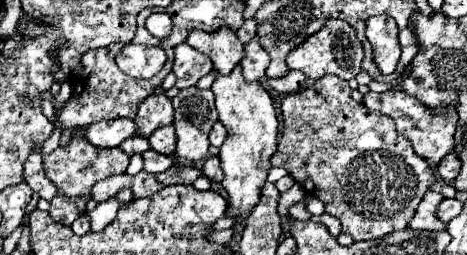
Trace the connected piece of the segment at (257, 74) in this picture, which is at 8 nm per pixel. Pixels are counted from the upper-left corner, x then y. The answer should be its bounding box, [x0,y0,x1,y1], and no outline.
[240,36,270,82]

